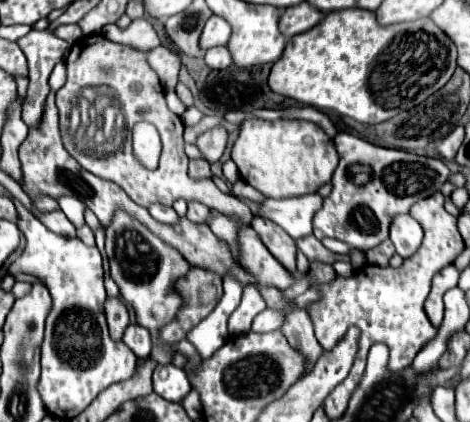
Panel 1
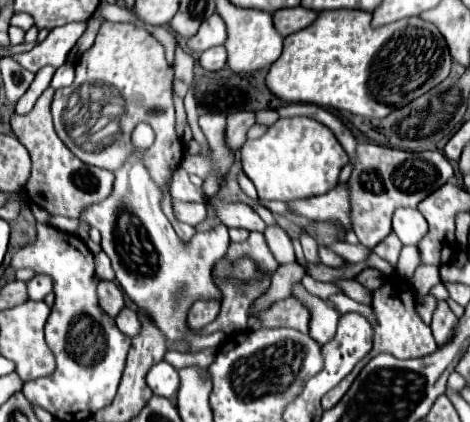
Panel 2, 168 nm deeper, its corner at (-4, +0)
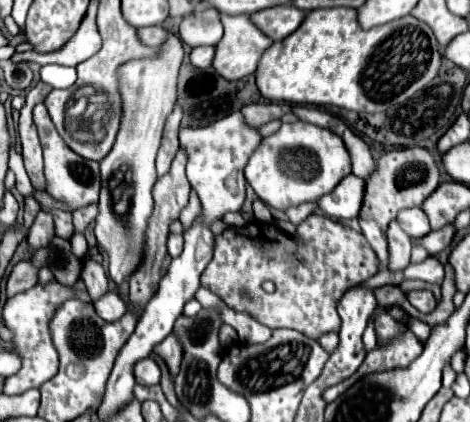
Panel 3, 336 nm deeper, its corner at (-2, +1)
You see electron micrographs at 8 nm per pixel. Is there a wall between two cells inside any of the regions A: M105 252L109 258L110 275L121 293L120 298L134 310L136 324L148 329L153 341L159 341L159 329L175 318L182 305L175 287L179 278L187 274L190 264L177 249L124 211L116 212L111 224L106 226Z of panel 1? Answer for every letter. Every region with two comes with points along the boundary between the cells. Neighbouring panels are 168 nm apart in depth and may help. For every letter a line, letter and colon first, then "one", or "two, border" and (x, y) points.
A: one

